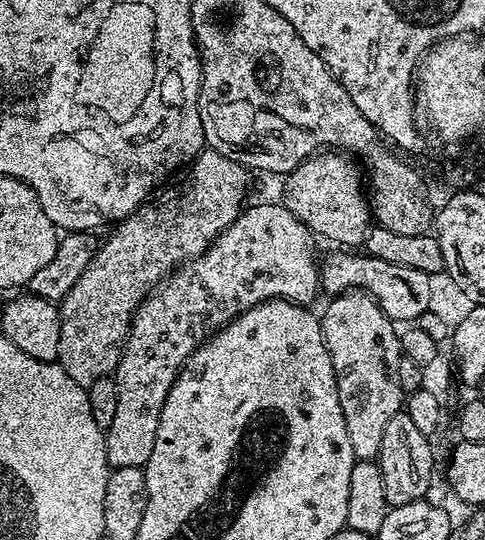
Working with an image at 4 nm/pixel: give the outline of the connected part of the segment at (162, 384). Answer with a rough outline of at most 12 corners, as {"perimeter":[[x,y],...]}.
{"perimeter":[[240,211],[139,306],[112,468],[143,468],[188,357],[271,298],[321,293],[311,230]]}

